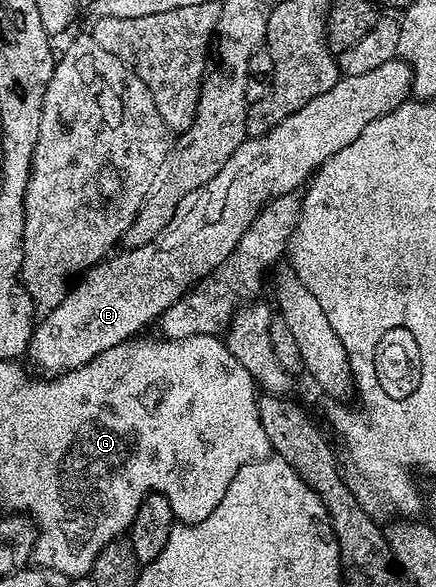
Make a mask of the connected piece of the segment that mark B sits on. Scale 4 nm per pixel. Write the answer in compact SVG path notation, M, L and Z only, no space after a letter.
M396 59L381 63L381 67L365 75L343 77L333 83L329 91L317 95L317 99L309 99L309 103L305 103L301 111L293 111L289 119L277 123L277 127L273 127L265 135L244 139L241 147L237 147L237 151L229 155L229 163L225 163L225 167L221 167L221 171L217 171L217 175L213 175L209 183L197 187L197 191L181 199L173 219L169 219L165 231L161 231L157 239L132 249L124 248L123 253L116 252L100 261L82 274L78 284L68 292L65 299L61 299L61 303L57 303L57 307L42 314L43 321L41 317L31 331L28 358L31 357L37 366L47 371L46 374L58 375L84 366L97 355L109 351L109 347L117 347L121 342L142 334L146 330L143 328L150 321L158 322L163 312L173 307L173 303L186 295L188 289L194 289L204 277L208 277L215 272L216 267L225 263L229 251L237 247L241 235L249 231L253 219L257 219L259 212L274 197L295 193L299 184L302 186L319 166L337 155L337 151L349 147L349 143L353 143L353 139L357 139L357 135L361 135L361 131L365 131L369 123L373 123L381 115L391 113L411 96L411 66L402 59Z

